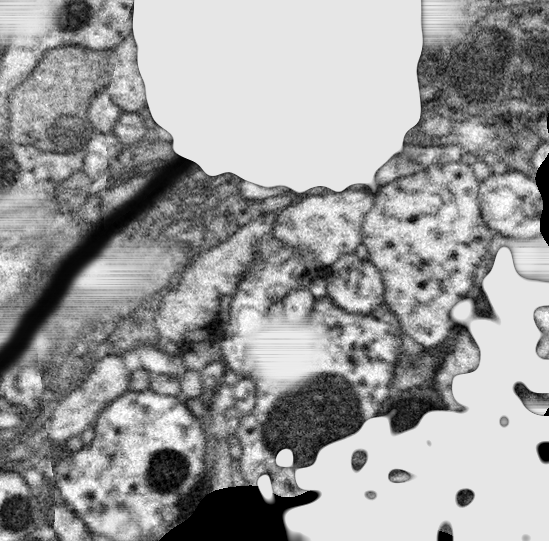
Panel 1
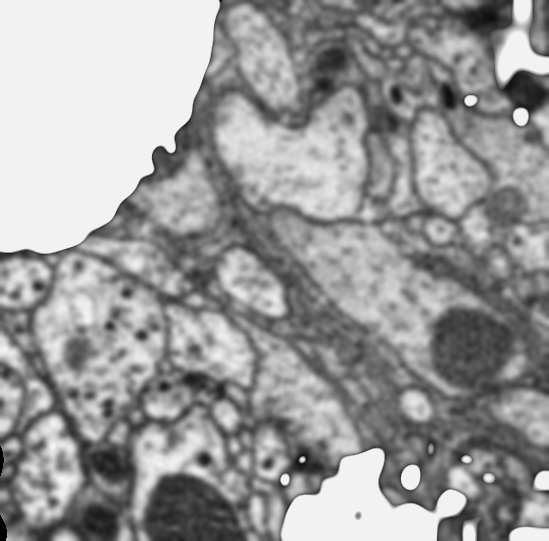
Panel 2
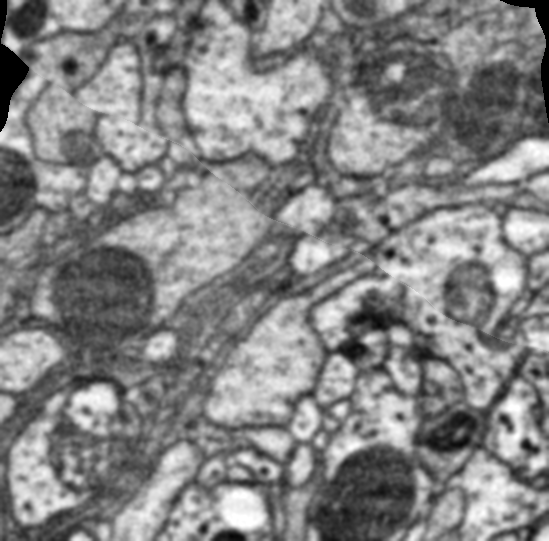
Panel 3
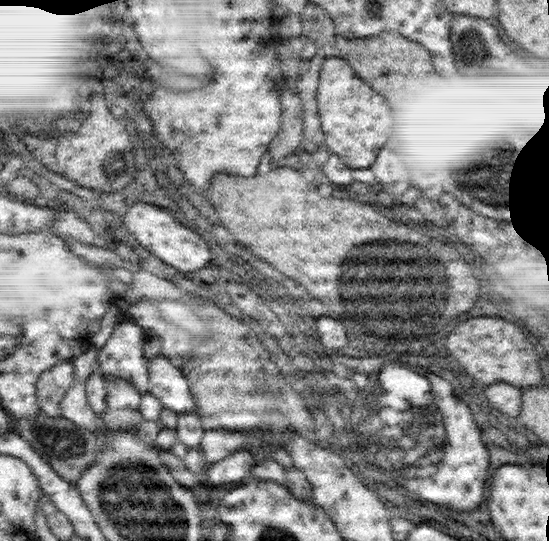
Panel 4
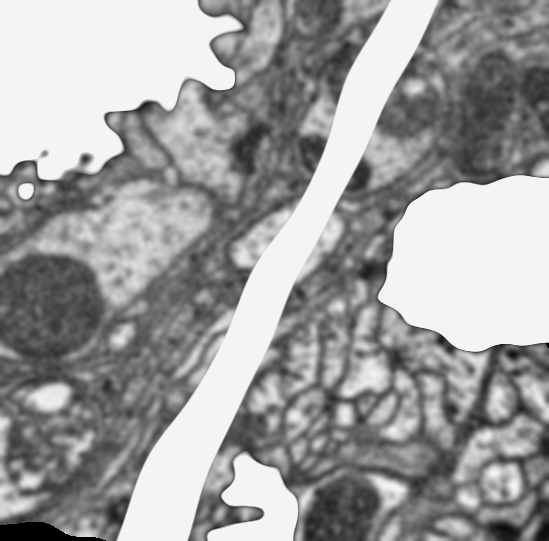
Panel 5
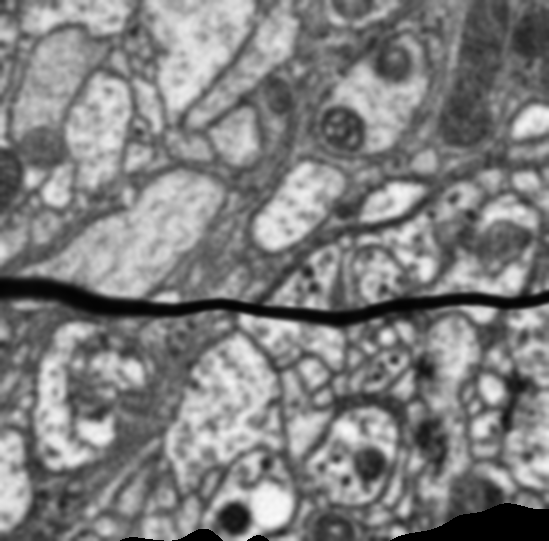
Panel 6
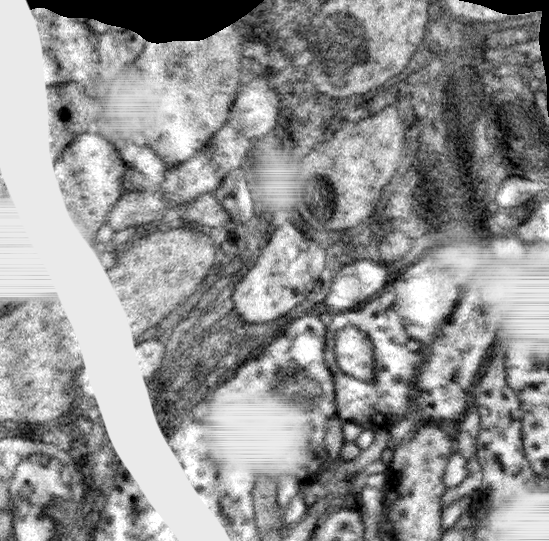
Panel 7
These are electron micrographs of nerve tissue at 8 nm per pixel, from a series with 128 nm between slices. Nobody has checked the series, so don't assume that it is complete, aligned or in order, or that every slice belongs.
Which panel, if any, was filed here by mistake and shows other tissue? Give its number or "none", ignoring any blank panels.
none

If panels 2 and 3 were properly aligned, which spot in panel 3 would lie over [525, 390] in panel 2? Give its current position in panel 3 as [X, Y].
[51, 331]

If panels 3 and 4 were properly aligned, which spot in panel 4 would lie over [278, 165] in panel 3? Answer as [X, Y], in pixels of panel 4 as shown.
[179, 179]

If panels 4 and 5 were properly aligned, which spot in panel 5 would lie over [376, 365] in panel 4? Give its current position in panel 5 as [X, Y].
[74, 379]

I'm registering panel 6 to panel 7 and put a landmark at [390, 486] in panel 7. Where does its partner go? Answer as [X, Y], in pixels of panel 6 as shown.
[423, 382]

